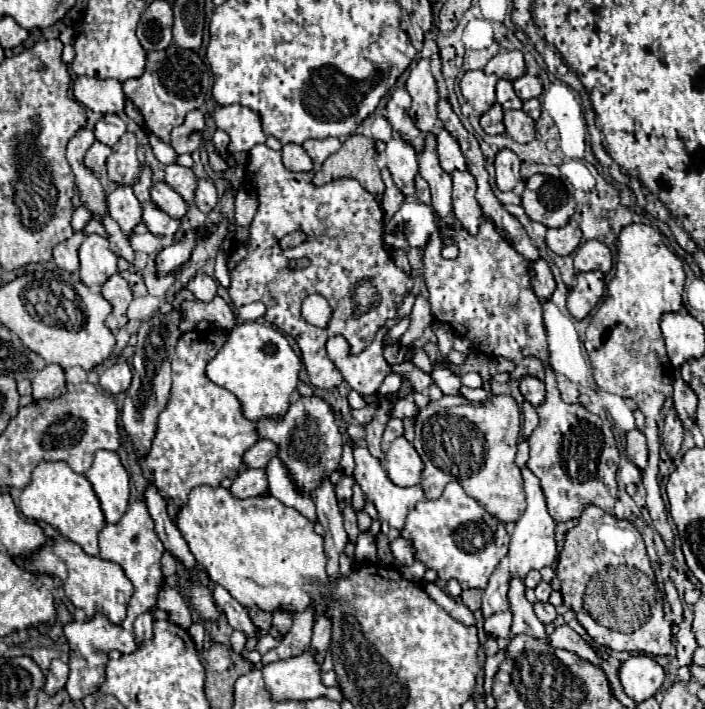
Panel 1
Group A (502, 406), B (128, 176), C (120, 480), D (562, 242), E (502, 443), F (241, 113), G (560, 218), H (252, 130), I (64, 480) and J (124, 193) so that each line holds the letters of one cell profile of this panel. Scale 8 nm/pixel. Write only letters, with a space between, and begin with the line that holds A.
A E
B
C
D
F H
G
I
J

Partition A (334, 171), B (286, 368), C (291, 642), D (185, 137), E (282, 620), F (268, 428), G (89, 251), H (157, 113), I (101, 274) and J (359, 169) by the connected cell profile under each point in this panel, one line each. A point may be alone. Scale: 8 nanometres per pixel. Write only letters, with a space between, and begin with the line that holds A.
A J
B
C
D
E
F
G I
H

